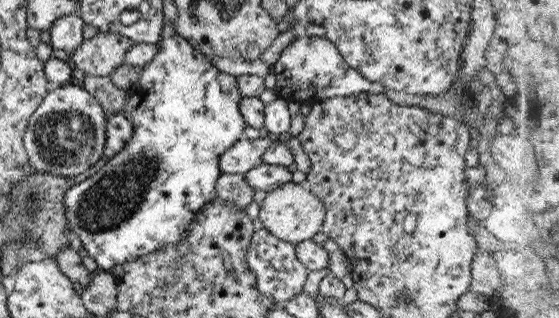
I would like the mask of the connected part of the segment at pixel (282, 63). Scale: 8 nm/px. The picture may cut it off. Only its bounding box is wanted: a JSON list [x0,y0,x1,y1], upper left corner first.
[271,37,383,104]

